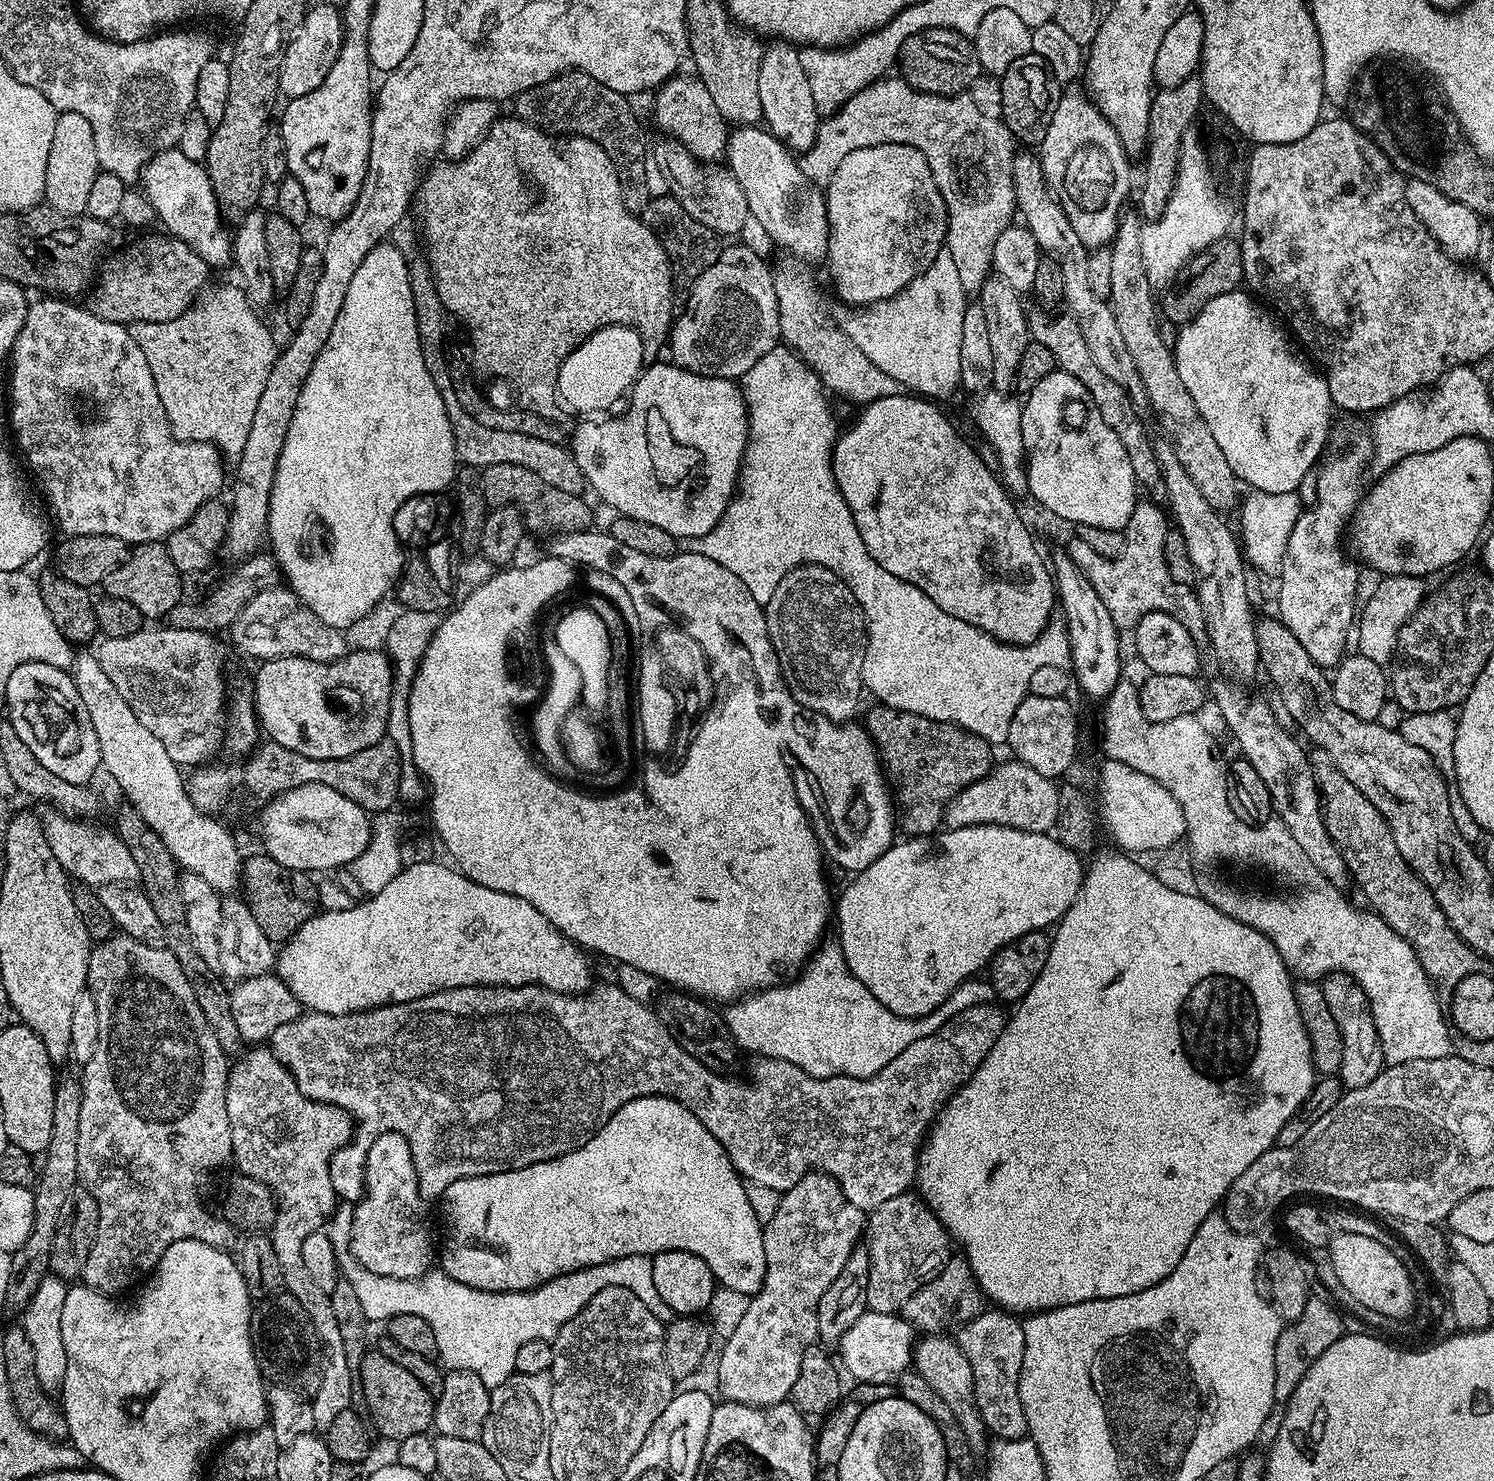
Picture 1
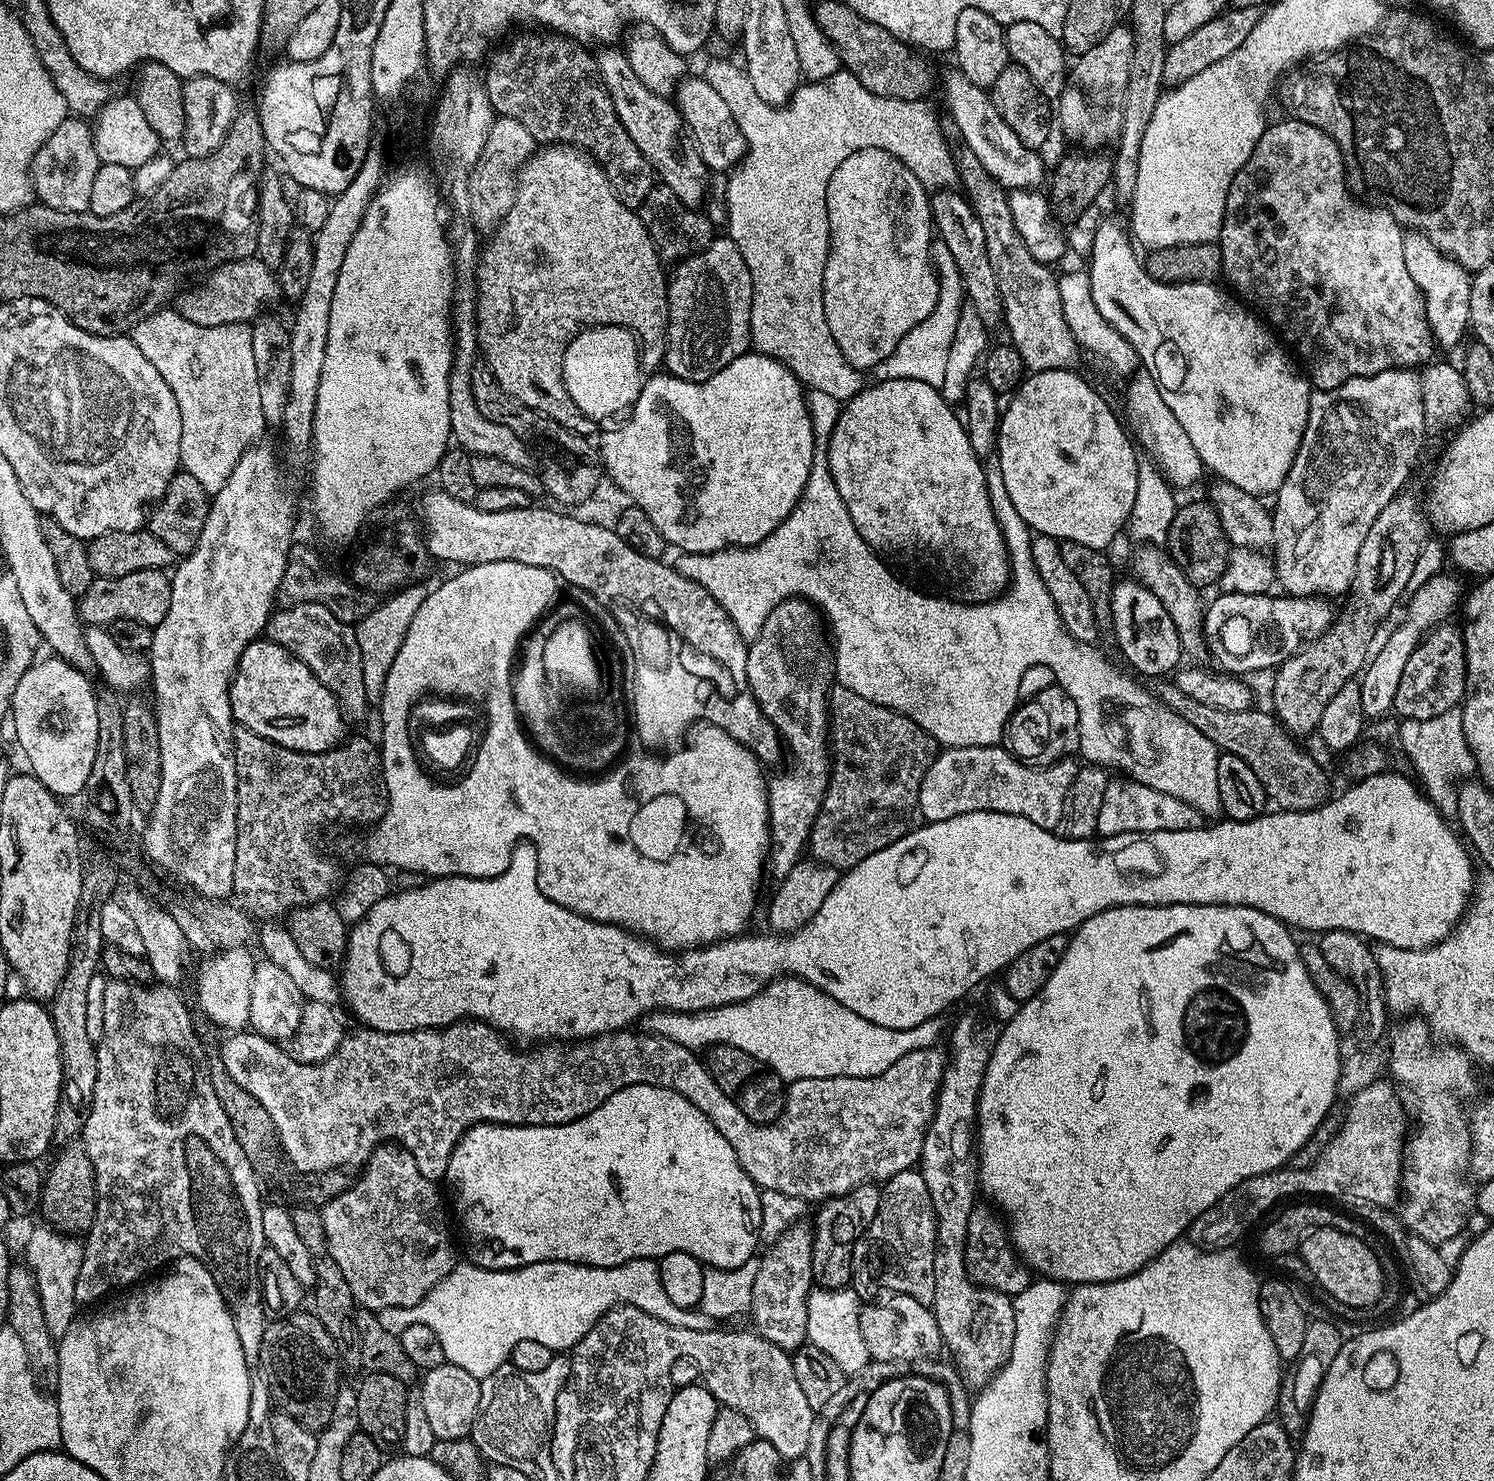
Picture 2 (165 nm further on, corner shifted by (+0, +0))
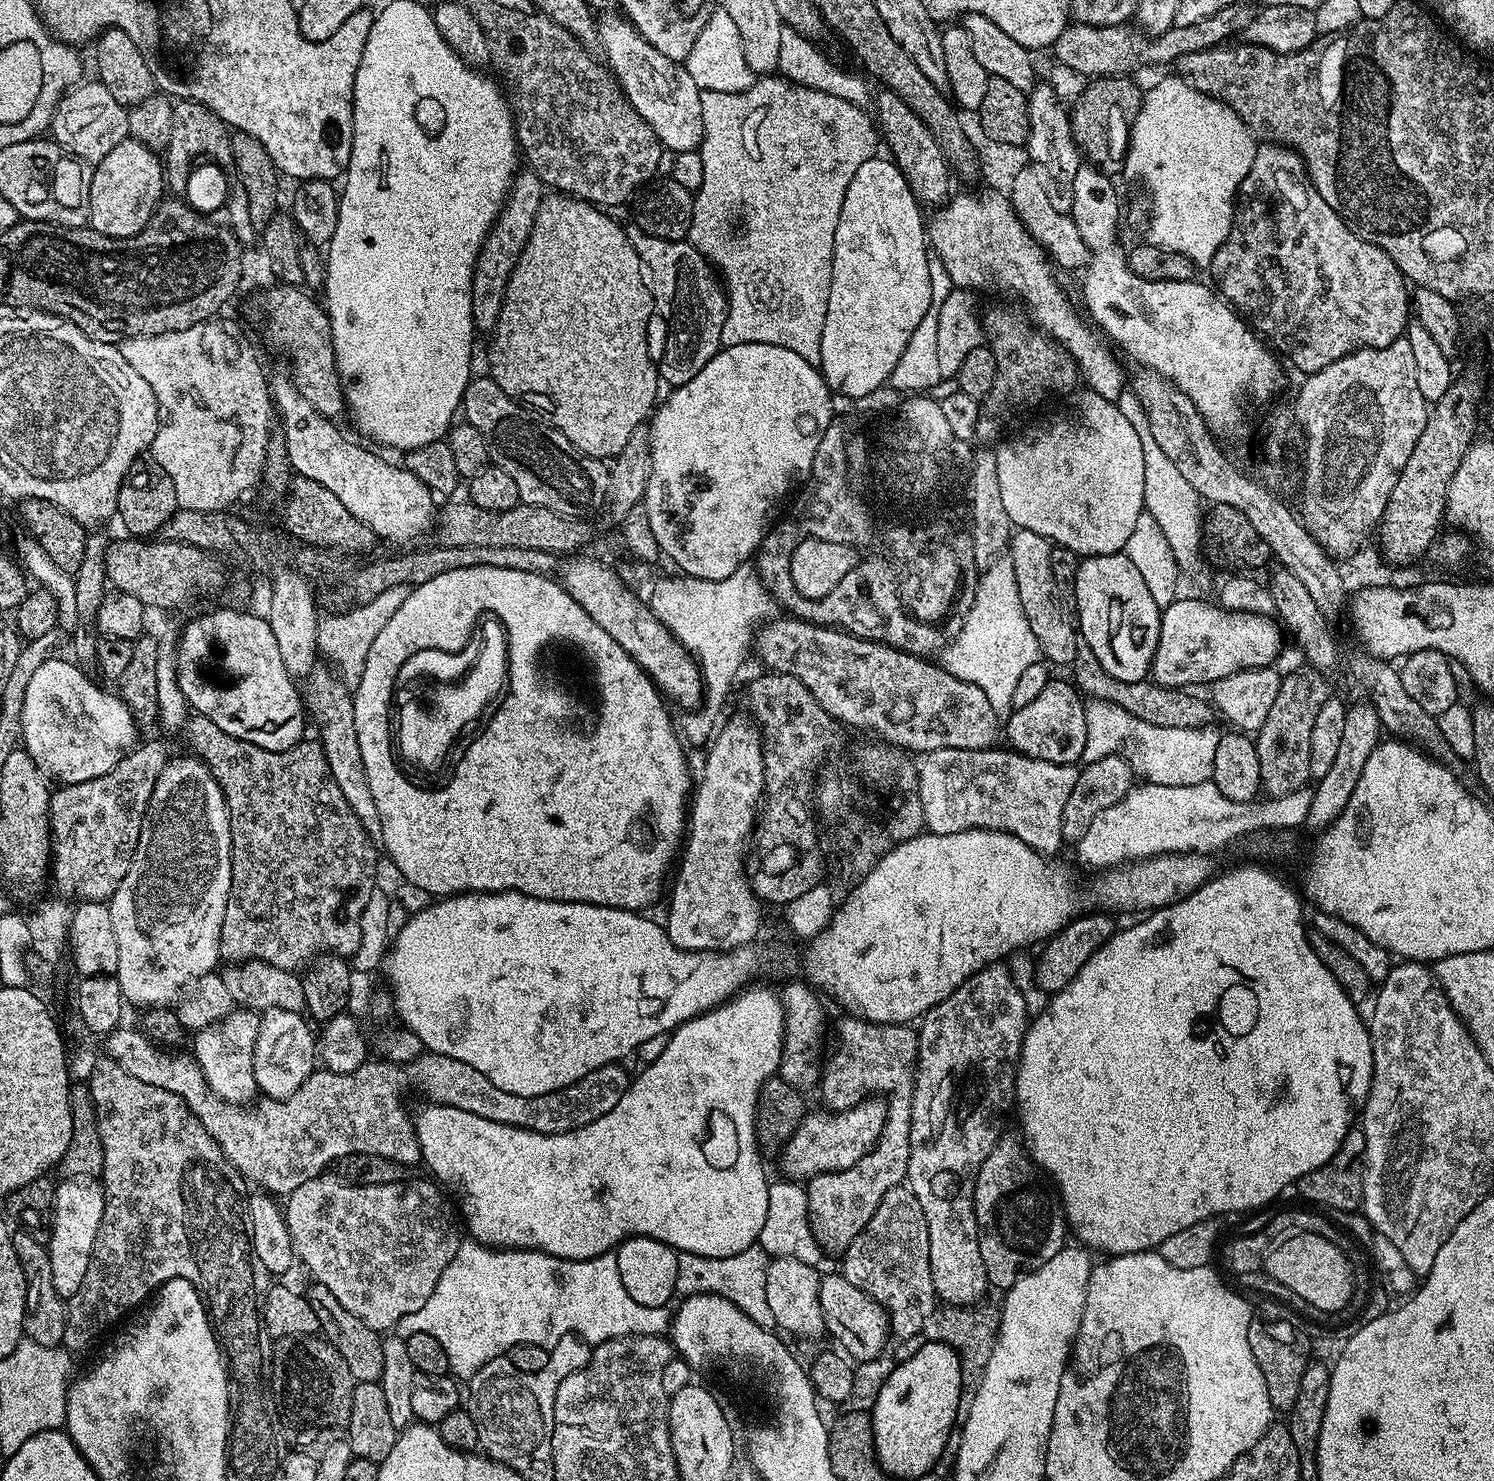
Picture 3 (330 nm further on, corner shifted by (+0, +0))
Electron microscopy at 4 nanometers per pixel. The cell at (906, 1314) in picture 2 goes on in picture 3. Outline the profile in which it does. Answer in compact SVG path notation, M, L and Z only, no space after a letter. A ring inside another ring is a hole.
M839 1271L829 1276L821 1275L818 1302L821 1304L822 1318L825 1319L825 1333L829 1337L832 1335L853 1361L876 1359L885 1351L884 1343L890 1340L890 1317L887 1311L877 1300L853 1286Z

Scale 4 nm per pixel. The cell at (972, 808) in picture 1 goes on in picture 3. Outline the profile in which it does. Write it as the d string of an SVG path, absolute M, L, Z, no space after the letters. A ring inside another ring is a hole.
M1000 746L982 750L934 750L918 764L918 792L922 802L924 828L934 834L958 834L971 828L989 828L1017 836L1035 852L1053 854L1065 843L1062 834L1062 809L1076 785L1077 769L1070 764L1055 764L1030 758L1015 750L1003 752Z

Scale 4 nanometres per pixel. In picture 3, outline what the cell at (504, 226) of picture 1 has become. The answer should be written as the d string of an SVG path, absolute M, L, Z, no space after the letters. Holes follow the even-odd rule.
M567 194L545 195L544 201L538 206L538 214L534 218L534 226L530 230L530 238L526 242L526 250L522 250L522 254L518 258L518 266L514 266L514 274L510 274L510 282L506 286L502 310L498 314L496 331L491 333L490 336L490 340L492 340L492 369L490 369L490 375L507 396L511 396L513 400L519 400L521 404L527 406L529 409L535 410L541 417L546 418L547 423L552 424L566 438L570 438L570 442L579 452L585 452L587 456L592 456L595 460L607 461L609 459L608 456L612 456L612 458L619 457L622 446L626 446L630 434L634 434L634 430L637 426L645 423L645 421L653 415L654 409L658 404L658 399L656 400L656 391L662 388L662 381L658 371L657 361L654 359L654 356L648 353L648 323L651 322L652 316L654 320L654 305L652 302L652 289L648 287L644 265L640 263L640 259L636 253L636 247L628 241L627 231L625 231L623 227L620 229L604 212L607 211L601 210L597 205L590 204L586 200L578 200L575 196L569 196Z

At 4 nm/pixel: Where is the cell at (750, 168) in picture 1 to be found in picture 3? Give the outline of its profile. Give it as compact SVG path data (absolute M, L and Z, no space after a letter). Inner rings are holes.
M605 11L599 17L596 30L599 47L604 47L603 59L631 102L632 109L648 123L650 130L654 130L663 147L679 154L695 153L704 137L702 98L700 88L690 78L685 65L654 50L634 25L615 11Z

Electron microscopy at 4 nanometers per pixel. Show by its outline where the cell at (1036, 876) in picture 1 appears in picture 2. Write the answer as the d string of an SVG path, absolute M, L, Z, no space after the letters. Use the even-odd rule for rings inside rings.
M1381 770L1377 776L1366 776L1355 781L1356 784L1353 788L1345 790L1341 796L1333 795L1331 799L1325 802L1318 808L1310 809L1305 812L1286 812L1281 810L1274 811L1273 816L1269 814L1261 814L1255 816L1252 820L1229 820L1227 818L1221 819L1219 822L1212 822L1207 826L1201 826L1194 830L1154 830L1153 832L1123 832L1122 834L1114 834L1113 836L1100 836L1090 840L1066 840L1061 838L1055 831L1038 826L1034 822L1030 822L1021 816L1014 814L1006 814L1005 812L967 812L966 814L958 814L949 820L934 820L931 822L924 822L919 828L916 828L912 833L906 834L905 837L900 838L892 845L886 846L877 853L870 854L868 858L863 858L862 862L858 862L852 868L847 869L841 875L840 881L834 886L834 890L830 890L830 894L826 894L826 902L822 902L822 910L818 910L814 914L814 918L807 920L805 924L800 927L799 932L789 932L787 934L767 934L768 936L748 936L749 934L741 934L733 936L730 940L720 940L717 944L706 944L699 948L690 948L687 950L665 950L658 944L653 944L652 941L644 939L642 936L637 936L635 932L627 932L626 929L620 928L617 924L607 924L606 922L598 922L591 920L585 916L580 916L576 912L566 910L566 906L558 906L558 902L548 900L546 894L542 894L542 890L538 886L538 878L536 877L535 863L528 862L524 864L524 856L520 850L513 851L512 861L508 863L508 869L502 874L491 876L490 878L474 878L473 876L442 876L439 878L429 879L428 884L424 884L421 888L408 888L405 892L389 894L382 897L373 908L366 913L366 915L351 925L350 931L346 936L346 947L342 953L342 969L344 973L339 973L338 987L342 993L343 1003L349 1004L352 1007L352 1012L361 1021L361 1025L370 1027L375 1032L413 1032L419 1028L444 1028L447 1024L454 1024L458 1020L467 1020L469 1018L474 1020L481 1020L484 1024L496 1029L501 1034L509 1034L513 1032L520 1040L536 1040L532 1042L583 1042L591 1040L594 1036L604 1036L608 1032L618 1032L627 1029L629 1026L635 1025L640 1017L647 1016L650 1012L666 1011L666 1012L701 1012L702 1010L710 1010L718 1006L730 1006L742 1002L746 998L754 998L764 989L764 987L774 980L779 980L785 976L795 976L798 980L805 980L810 986L814 986L818 990L822 990L826 994L830 994L830 998L834 998L838 1002L842 1002L842 1006L846 1006L846 1010L854 1010L854 1014L858 1014L862 1018L866 1018L866 1022L874 1022L878 1026L886 1026L890 1030L910 1030L914 1026L918 1026L927 1020L934 1020L943 1017L944 1011L947 1010L951 1004L956 1004L964 995L967 994L971 988L976 988L983 982L987 976L1003 973L1004 969L1008 967L1010 962L1014 962L1014 958L1018 958L1018 954L1022 954L1022 950L1030 950L1030 946L1034 946L1038 942L1042 942L1042 938L1050 938L1054 934L1063 932L1065 934L1071 933L1073 930L1080 927L1082 922L1086 922L1086 918L1090 918L1094 914L1098 914L1107 908L1117 908L1118 906L1134 906L1135 904L1141 906L1155 906L1157 904L1225 904L1226 906L1246 906L1254 910L1262 910L1266 914L1270 914L1274 918L1278 918L1284 924L1288 925L1293 930L1301 928L1304 932L1313 932L1319 934L1322 932L1329 932L1337 928L1338 930L1346 930L1347 932L1354 932L1358 936L1367 938L1369 941L1375 942L1377 945L1389 944L1390 946L1398 946L1399 948L1428 948L1431 944L1435 944L1441 940L1445 940L1447 936L1452 934L1453 928L1460 923L1466 909L1469 907L1470 901L1474 896L1474 885L1478 879L1477 869L1472 869L1472 860L1474 856L1471 851L1466 847L1465 841L1462 839L1461 833L1455 827L1451 828L1449 821L1446 819L1444 813L1432 804L1427 795L1422 791L1421 785L1415 779L1407 780L1404 776L1399 776L1398 773L1392 772L1393 770Z

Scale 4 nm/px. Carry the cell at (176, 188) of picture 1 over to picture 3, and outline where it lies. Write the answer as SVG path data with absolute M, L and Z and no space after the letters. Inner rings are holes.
M85 82L76 92L72 99L63 103L59 116L56 117L56 130L51 133L51 139L66 152L72 153L77 160L87 162L89 165L96 165L118 142L129 139L128 111L125 105L119 104L106 90L106 86L99 82Z

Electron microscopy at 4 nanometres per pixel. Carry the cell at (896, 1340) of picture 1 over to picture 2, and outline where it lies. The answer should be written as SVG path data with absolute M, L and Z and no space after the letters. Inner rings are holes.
M815 1287L807 1298L807 1330L809 1343L825 1350L826 1354L838 1363L846 1376L858 1373L871 1361L869 1346L862 1335L860 1310L862 1301L853 1287Z

